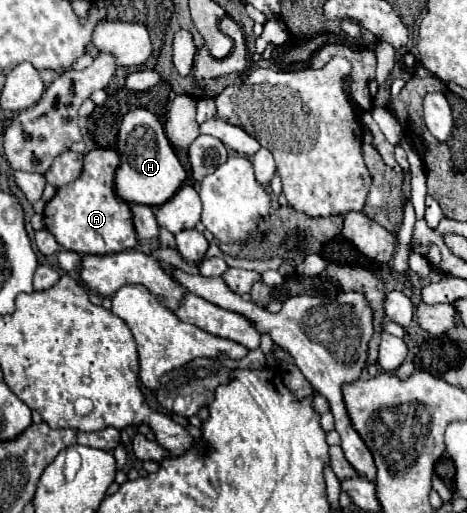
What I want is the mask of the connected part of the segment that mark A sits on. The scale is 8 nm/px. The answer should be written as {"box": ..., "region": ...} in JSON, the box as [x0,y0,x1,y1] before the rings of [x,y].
{"box":[43,149,137,255],"region":[[[93,149],[85,155],[83,173],[71,185],[57,189],[57,195],[45,205],[43,221],[57,243],[79,255],[107,255],[133,249],[137,245],[131,209],[113,191],[113,175],[119,167],[119,155],[113,149]]]}

